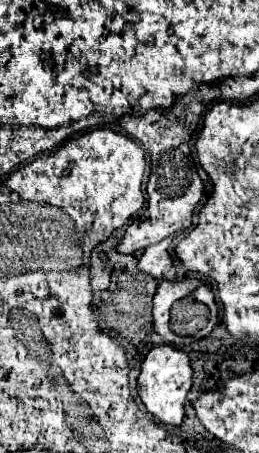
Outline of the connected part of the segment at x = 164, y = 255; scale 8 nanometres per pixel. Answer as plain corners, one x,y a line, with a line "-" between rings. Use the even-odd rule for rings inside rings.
172,234
172,238
166,238
158,244
148,246
148,250
142,254
142,258
138,262
140,270
150,274
156,280
174,280
176,268
174,268
174,260
170,256
170,248
172,248
174,238
176,238
176,234

